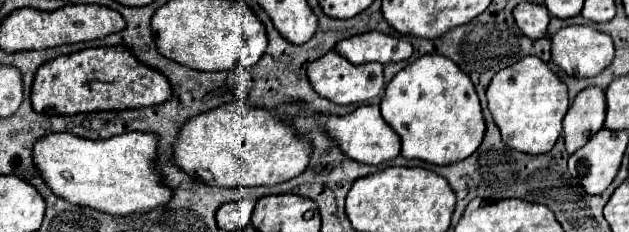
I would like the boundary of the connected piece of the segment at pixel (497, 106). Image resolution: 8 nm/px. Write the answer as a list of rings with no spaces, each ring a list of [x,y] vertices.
[[[528,56],[528,58],[516,62],[512,66],[508,66],[508,68],[502,68],[492,78],[492,84],[488,86],[486,96],[488,96],[488,106],[490,106],[490,112],[494,116],[494,122],[500,128],[502,140],[510,148],[514,148],[518,152],[524,152],[524,154],[544,154],[544,152],[552,150],[552,146],[556,144],[556,140],[558,140],[558,136],[562,132],[562,120],[564,120],[564,114],[568,112],[570,102],[568,102],[566,84],[540,58]]]

